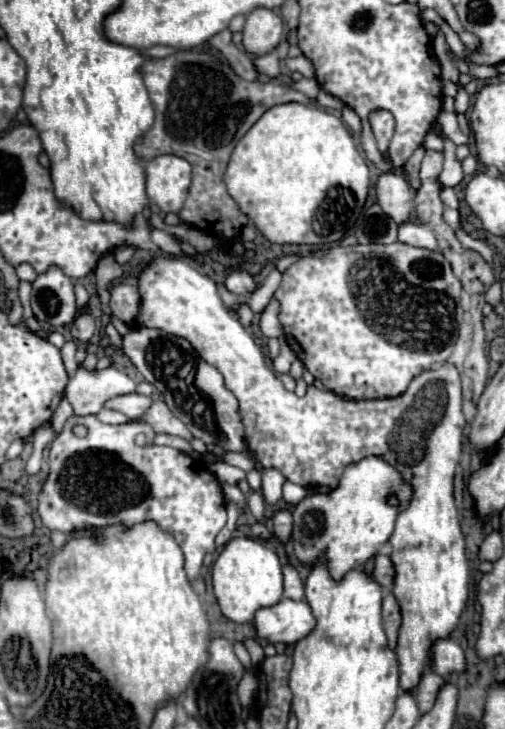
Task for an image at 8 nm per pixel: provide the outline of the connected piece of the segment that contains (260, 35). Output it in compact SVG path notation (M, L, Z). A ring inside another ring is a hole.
M258 6L246 16L246 26L242 36L244 36L242 44L246 52L254 56L264 56L282 42L284 22L278 12Z

